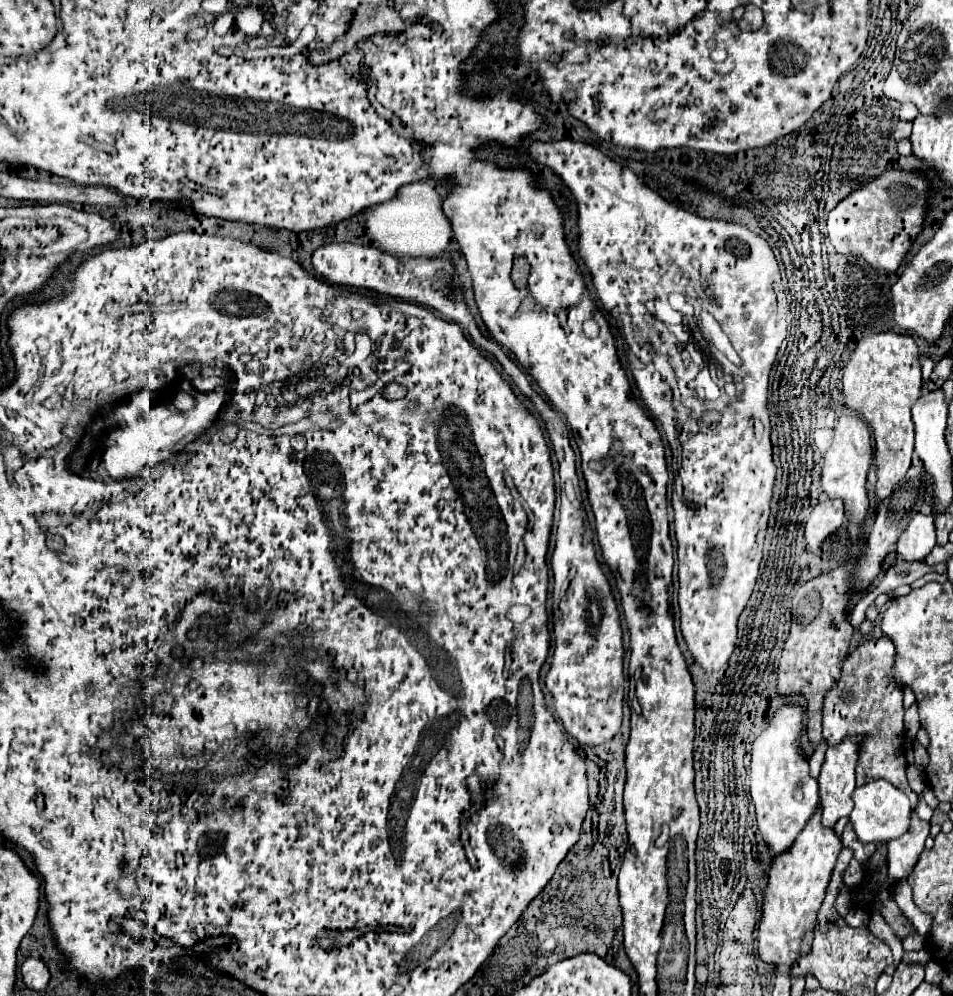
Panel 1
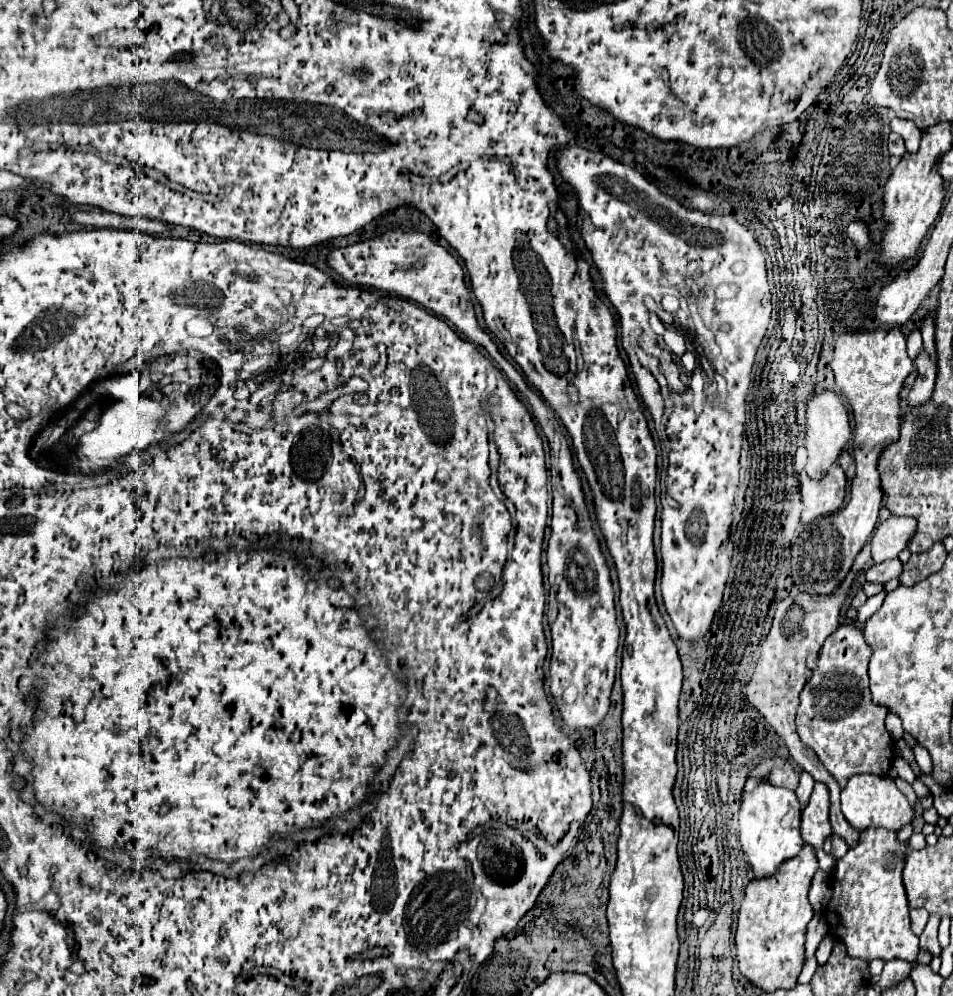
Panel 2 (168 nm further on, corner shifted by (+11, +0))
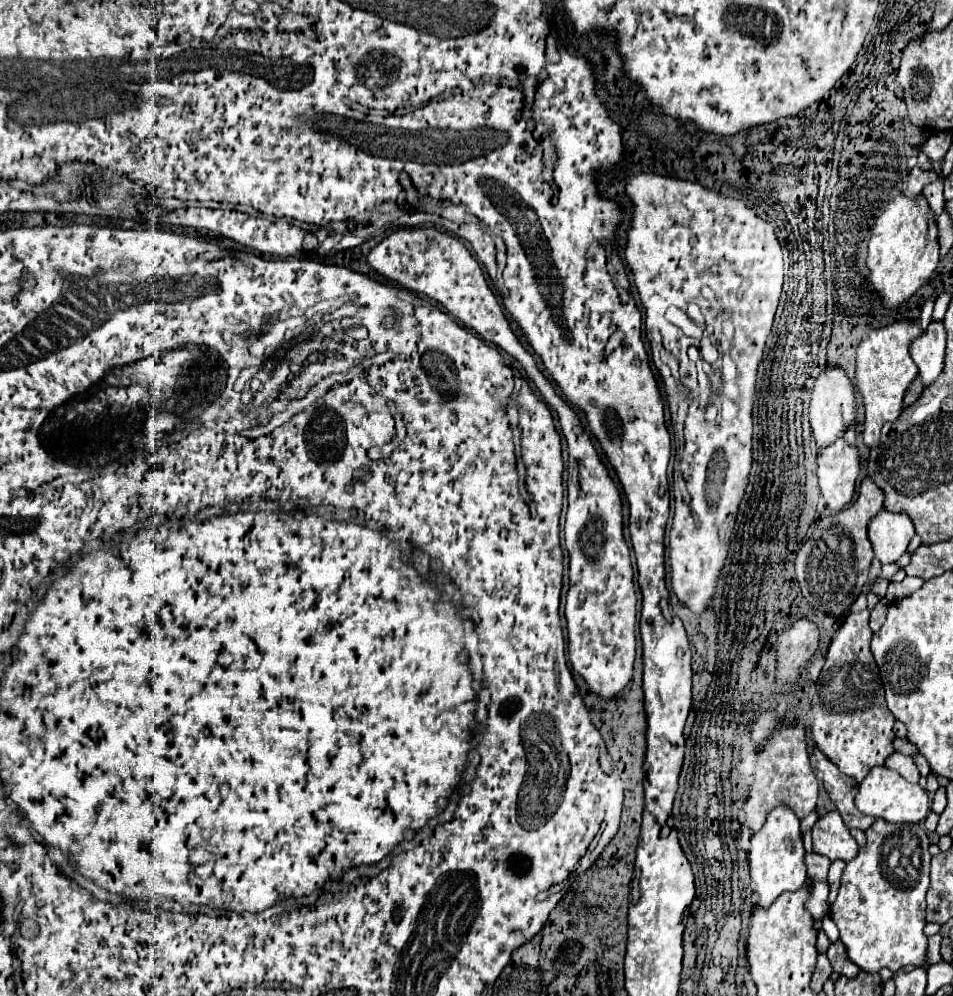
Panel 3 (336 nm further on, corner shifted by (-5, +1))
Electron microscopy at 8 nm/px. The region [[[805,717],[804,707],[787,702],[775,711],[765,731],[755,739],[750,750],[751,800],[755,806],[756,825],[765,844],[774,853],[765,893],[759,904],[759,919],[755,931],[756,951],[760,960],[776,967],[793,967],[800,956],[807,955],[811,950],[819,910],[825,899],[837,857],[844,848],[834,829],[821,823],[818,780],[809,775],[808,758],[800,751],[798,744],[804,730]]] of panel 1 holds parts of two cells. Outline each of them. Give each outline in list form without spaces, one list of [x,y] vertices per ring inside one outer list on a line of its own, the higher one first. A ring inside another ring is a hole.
[[[787,702],[786,705],[775,711],[765,731],[755,739],[750,750],[751,800],[755,806],[756,825],[765,844],[774,855],[783,854],[791,849],[808,820],[815,815],[820,807],[818,780],[814,780],[809,775],[808,758],[800,751],[798,744],[804,730],[805,717],[804,707]]]
[[[821,812],[808,820],[791,849],[774,855],[768,872],[765,893],[759,904],[755,939],[757,957],[765,964],[793,967],[800,956],[812,948],[816,920],[832,878],[837,857],[844,848],[833,828],[821,823]]]

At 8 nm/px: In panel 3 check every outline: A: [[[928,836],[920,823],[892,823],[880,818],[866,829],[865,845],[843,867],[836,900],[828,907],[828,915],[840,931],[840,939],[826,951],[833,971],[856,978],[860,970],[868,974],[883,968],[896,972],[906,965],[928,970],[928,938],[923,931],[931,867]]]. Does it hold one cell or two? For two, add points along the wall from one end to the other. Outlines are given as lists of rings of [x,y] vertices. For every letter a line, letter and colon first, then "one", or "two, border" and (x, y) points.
A: two, border (838, 940), (843, 944), (845, 954), (861, 969)

